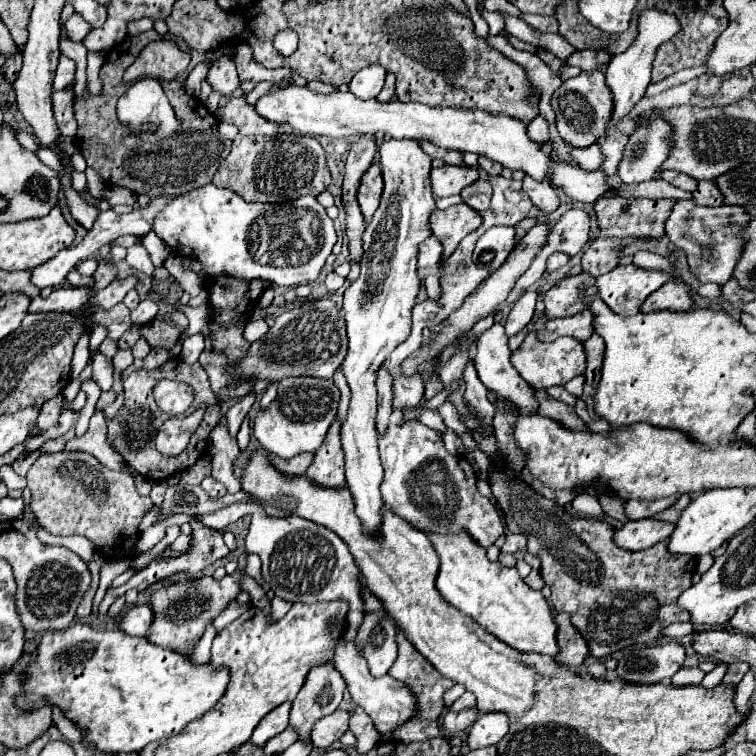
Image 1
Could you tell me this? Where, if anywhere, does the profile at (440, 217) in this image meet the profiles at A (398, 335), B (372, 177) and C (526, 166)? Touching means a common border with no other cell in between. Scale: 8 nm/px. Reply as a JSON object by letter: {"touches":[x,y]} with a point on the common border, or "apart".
{"A":{"touches":[428,222]},"B":"apart","C":"apart"}

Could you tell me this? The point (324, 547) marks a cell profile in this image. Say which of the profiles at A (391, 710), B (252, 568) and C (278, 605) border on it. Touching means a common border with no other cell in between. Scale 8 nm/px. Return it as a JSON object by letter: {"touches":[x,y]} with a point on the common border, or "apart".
{"A":{"touches":[346,637]},"B":{"touches":[260,569]},"C":{"touches":[283,599]}}

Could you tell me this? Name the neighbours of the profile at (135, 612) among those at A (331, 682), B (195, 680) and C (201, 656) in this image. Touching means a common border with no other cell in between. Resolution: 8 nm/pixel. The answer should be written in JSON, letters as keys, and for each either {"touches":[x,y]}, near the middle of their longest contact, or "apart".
{"A":"apart","B":{"touches":[128,634]},"C":"apart"}

